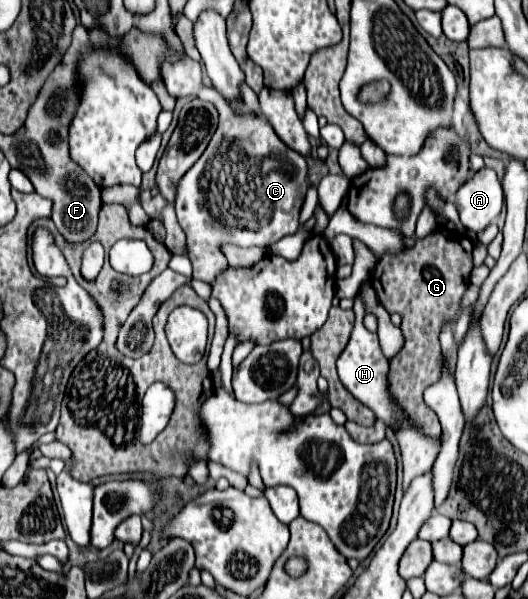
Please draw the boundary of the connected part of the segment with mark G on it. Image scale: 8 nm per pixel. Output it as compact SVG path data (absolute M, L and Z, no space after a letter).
M436 228L424 240L418 240L414 248L406 248L400 256L384 256L378 262L378 280L374 280L376 294L388 312L402 316L402 332L406 344L400 354L390 360L390 384L392 394L406 412L422 424L424 432L440 436L440 420L432 408L426 406L422 392L436 384L442 374L442 350L438 334L446 324L454 324L460 314L462 296L468 290L472 274L472 242L468 236L454 230Z

